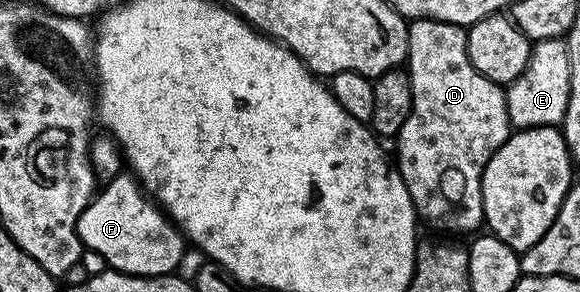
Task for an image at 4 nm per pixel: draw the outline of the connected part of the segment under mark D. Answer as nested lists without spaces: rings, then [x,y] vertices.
[[[417,18],[407,26],[405,69],[411,75],[413,108],[409,112],[409,120],[405,120],[393,142],[394,161],[401,180],[413,200],[416,215],[422,221],[424,218],[435,230],[474,235],[484,225],[485,164],[489,164],[493,152],[497,152],[497,148],[501,148],[501,144],[505,144],[505,140],[513,133],[506,89],[500,83],[481,76],[481,72],[473,68],[467,51],[467,30],[464,27],[432,18]]]

